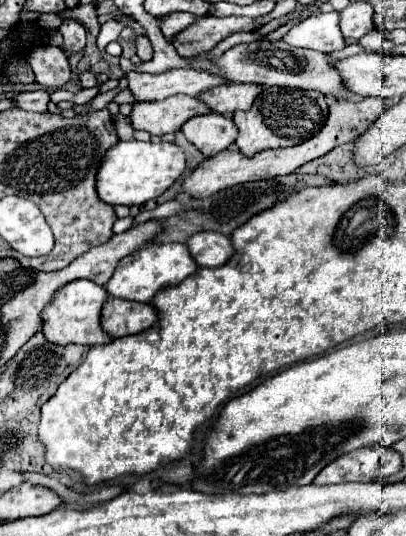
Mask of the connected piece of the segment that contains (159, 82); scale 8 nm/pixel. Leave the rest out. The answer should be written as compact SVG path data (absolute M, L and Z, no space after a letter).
M178 68L162 74L140 74L140 72L128 74L128 88L134 92L136 100L140 102L164 100L166 96L176 96L176 94L198 96L222 84L232 84L232 82L228 82L220 74L196 68Z

